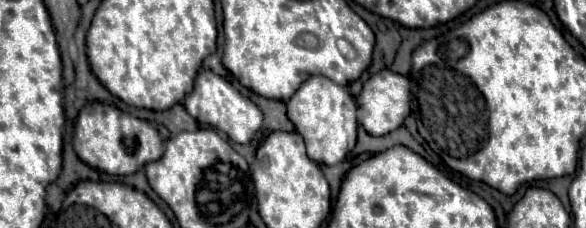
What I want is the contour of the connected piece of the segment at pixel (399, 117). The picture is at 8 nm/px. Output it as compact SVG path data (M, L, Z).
M382 69L364 83L356 103L358 125L364 127L368 135L374 137L388 135L390 131L398 129L410 115L410 80L404 75L392 73L390 69Z

